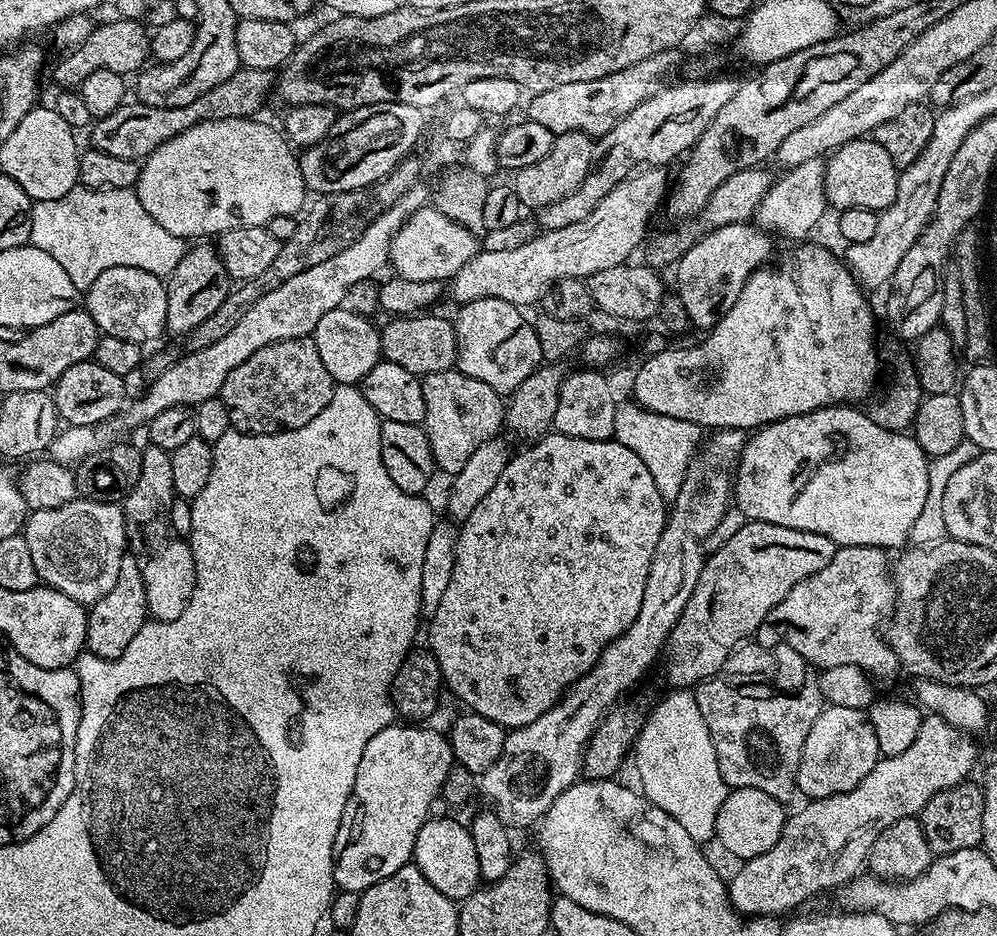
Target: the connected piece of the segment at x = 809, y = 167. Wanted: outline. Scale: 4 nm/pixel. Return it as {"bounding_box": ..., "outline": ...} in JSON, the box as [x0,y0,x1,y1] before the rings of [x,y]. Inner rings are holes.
{"bounding_box":[754,158,829,242],"outline":[[[810,158],[810,162],[802,162],[802,166],[794,166],[783,173],[784,177],[773,179],[772,189],[758,202],[754,217],[756,227],[763,228],[777,237],[789,236],[792,242],[800,242],[820,224],[824,216],[824,208],[829,207],[824,193],[825,161],[821,158]],[[777,232],[777,233],[776,233]]]}

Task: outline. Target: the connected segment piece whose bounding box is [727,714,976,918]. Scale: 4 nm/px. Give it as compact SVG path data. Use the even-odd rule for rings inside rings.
M928 714L923 717L920 733L902 754L885 756L854 786L842 794L830 794L830 798L809 799L796 813L789 815L781 832L781 837L770 850L757 857L743 861L733 880L727 881L728 899L733 908L748 918L757 916L779 917L780 912L788 912L799 904L807 902L811 896L824 892L827 888L837 889L853 879L865 867L867 858L874 846L875 839L891 823L907 816L915 817L934 794L943 788L963 784L969 779L972 767L976 764L976 748L972 745L973 737L947 724L941 716Z

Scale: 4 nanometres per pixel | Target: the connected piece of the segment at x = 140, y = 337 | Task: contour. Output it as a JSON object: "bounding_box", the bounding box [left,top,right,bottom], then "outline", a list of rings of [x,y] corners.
{"bounding_box":[86,266,168,346],"outline":[[[118,266],[98,274],[96,281],[86,289],[86,296],[86,311],[105,336],[126,338],[126,342],[147,346],[151,340],[165,335],[168,286],[159,276],[134,266]]]}

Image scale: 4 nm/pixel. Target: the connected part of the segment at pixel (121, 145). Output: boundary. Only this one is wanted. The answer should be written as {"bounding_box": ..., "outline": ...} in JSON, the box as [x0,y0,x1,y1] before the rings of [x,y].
{"bounding_box":[91,67,278,162],"outline":[[[241,67],[226,82],[218,82],[218,86],[206,90],[190,102],[190,106],[178,106],[177,108],[163,108],[162,106],[146,106],[139,102],[125,102],[113,116],[99,117],[91,125],[91,147],[102,150],[106,154],[114,154],[114,158],[123,160],[135,160],[143,162],[150,153],[158,150],[162,142],[170,142],[182,130],[190,130],[198,122],[207,120],[221,120],[222,118],[252,118],[256,112],[268,100],[268,95],[273,95],[278,84],[278,76],[275,71],[254,70]]]}

